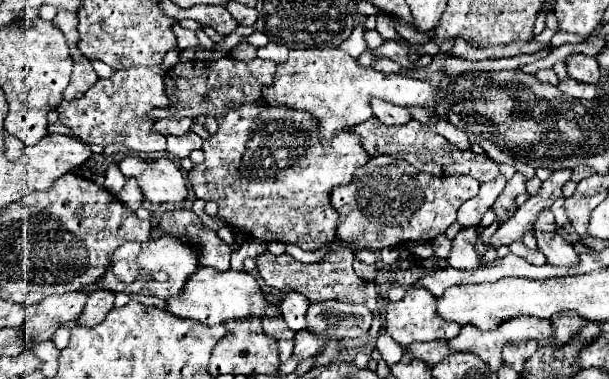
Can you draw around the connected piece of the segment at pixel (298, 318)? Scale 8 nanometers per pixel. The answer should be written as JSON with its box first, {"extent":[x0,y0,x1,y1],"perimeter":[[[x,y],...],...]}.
{"extent":[281,291,309,333],"perimeter":[[[291,291],[285,297],[285,301],[281,305],[281,313],[283,313],[283,319],[289,325],[289,329],[293,329],[295,333],[301,329],[307,329],[307,321],[305,321],[307,309],[309,309],[309,301],[305,299],[303,293]]]}

